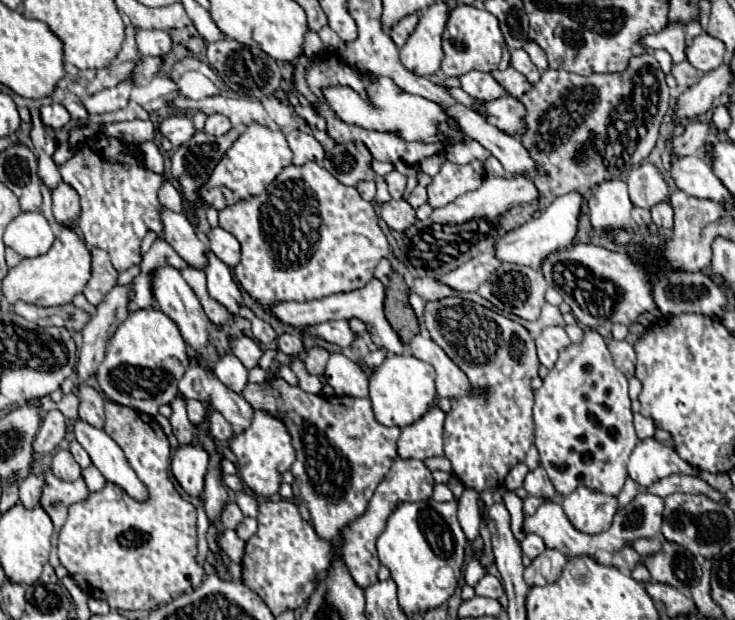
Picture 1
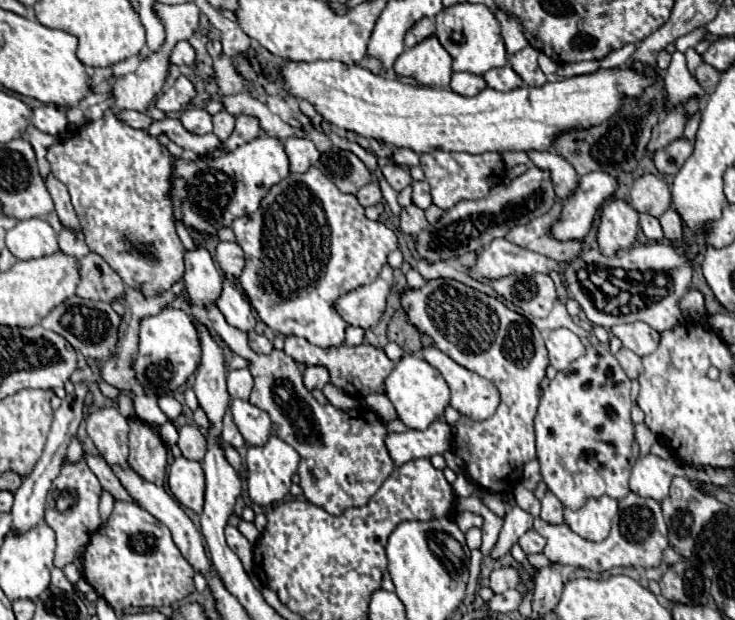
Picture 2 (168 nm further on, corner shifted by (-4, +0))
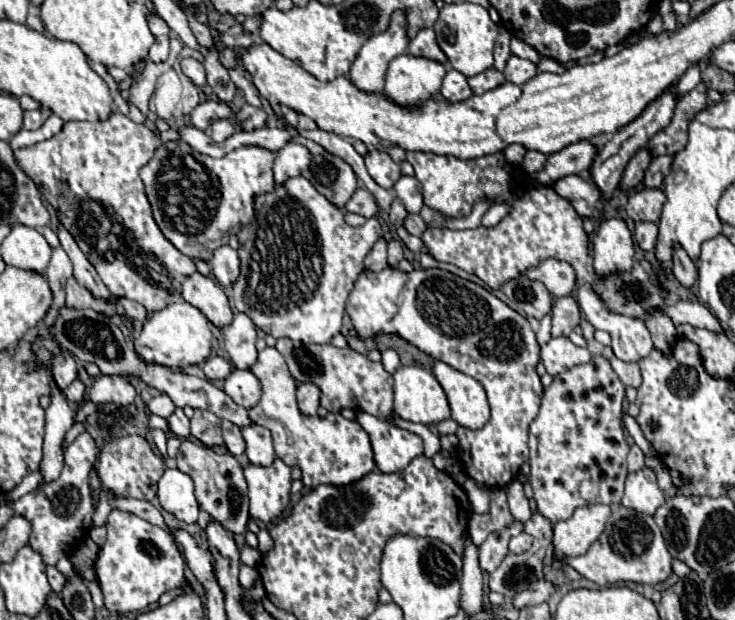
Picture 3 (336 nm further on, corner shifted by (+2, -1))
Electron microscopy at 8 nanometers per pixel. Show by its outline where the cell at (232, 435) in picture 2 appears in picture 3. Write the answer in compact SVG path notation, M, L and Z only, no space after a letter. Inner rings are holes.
M223 420L223 440L225 440L227 450L233 456L241 456L245 452L245 440L241 436L241 428L227 422L227 420Z

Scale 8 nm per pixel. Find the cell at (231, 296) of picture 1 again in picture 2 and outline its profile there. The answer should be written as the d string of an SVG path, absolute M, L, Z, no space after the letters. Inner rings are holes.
M223 277L223 291L217 299L217 307L221 309L221 313L225 315L229 325L233 325L241 331L249 331L255 327L255 317L253 317L249 301L233 285L233 281L229 277Z

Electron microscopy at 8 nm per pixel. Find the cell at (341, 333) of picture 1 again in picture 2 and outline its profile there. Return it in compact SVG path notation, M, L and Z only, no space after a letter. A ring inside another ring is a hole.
M317 167L301 175L289 173L263 197L261 211L235 219L231 229L245 251L245 269L239 277L239 285L263 323L283 335L305 337L309 343L319 347L345 343L347 323L333 309L333 301L359 285L373 283L385 265L387 247L397 249L397 235L381 221L367 219L365 207L359 205L357 197L339 191L337 185Z

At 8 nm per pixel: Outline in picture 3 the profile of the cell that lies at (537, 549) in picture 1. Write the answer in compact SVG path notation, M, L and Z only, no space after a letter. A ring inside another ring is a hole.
M521 532L521 534L517 534L517 536L511 538L511 542L509 542L509 552L513 552L513 554L523 554L525 550L531 548L531 542L533 542L533 538L531 538L529 534Z

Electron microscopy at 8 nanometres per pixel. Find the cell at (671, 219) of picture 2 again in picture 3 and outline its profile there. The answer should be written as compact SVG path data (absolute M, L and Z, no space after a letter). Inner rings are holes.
M679 246L675 248L675 254L673 254L673 274L679 280L679 284L685 288L691 288L697 282L695 262L691 262L691 258Z

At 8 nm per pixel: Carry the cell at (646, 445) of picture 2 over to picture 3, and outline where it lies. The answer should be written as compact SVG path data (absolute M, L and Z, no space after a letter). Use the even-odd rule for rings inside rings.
M631 446L631 452L629 452L629 456L627 456L627 468L629 468L629 472L637 472L637 470L641 470L643 468L643 460L645 460L645 456L643 456L643 452L639 450L639 446Z

